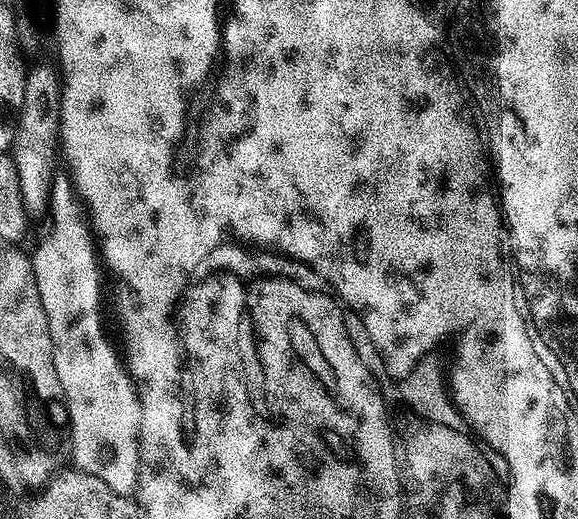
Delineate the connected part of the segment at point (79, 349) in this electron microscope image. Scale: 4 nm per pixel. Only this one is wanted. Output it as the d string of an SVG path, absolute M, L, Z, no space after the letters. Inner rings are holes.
M55 180L51 187L48 218L50 217L50 235L38 245L38 250L33 250L34 274L36 275L36 287L40 291L40 299L44 303L44 311L48 315L48 327L54 344L54 366L56 375L60 379L60 387L66 392L66 409L70 413L70 457L75 469L82 470L88 475L96 475L96 479L104 479L112 491L116 491L125 497L131 496L138 487L138 424L140 423L140 403L138 402L138 390L134 388L134 380L126 372L123 358L119 350L110 346L106 333L102 330L102 281L103 270L100 268L100 257L96 252L96 238L84 216L83 206L80 204L69 180Z

